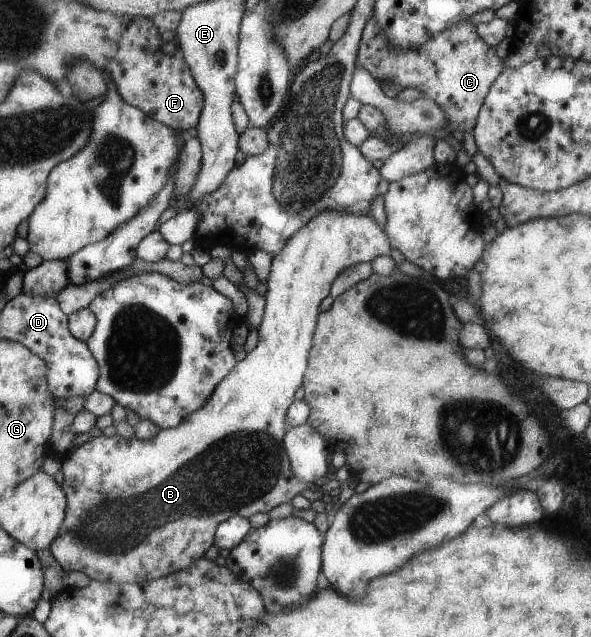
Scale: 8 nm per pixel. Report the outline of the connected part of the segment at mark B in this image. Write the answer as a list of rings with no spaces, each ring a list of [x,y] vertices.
[[[323,211],[306,223],[301,230],[298,230],[287,241],[284,249],[271,260],[268,286],[264,296],[265,308],[261,323],[257,328],[259,339],[256,348],[248,354],[242,355],[239,365],[223,379],[223,382],[219,383],[219,386],[216,386],[215,393],[208,398],[203,408],[196,410],[177,428],[162,429],[150,441],[136,438],[124,440],[118,434],[111,438],[101,435],[97,438],[90,438],[88,442],[78,446],[70,458],[62,461],[65,476],[63,488],[67,492],[69,508],[60,537],[56,538],[51,550],[64,569],[68,573],[84,572],[92,579],[103,582],[111,581],[115,584],[152,581],[176,573],[178,570],[188,569],[192,562],[200,561],[200,558],[205,556],[205,552],[215,544],[215,534],[218,532],[219,526],[224,521],[228,521],[228,518],[239,515],[249,519],[256,513],[269,513],[275,506],[291,502],[294,496],[300,494],[304,488],[308,488],[308,484],[295,476],[283,438],[288,431],[286,428],[287,410],[294,404],[294,394],[303,384],[303,378],[306,376],[310,364],[310,350],[314,344],[315,330],[319,320],[318,306],[330,294],[332,282],[345,268],[355,265],[357,262],[372,262],[378,256],[390,256],[390,250],[393,250],[393,247],[386,232],[382,232],[382,228],[378,228],[374,218],[368,214],[356,215],[347,211]]]

